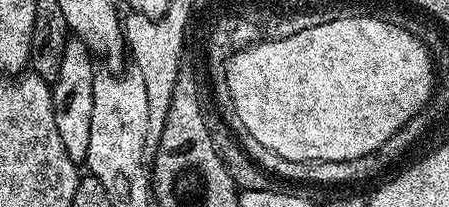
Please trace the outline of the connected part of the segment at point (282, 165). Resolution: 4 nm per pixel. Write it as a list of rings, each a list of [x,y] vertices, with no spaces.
[[[419,118],[409,121],[402,130],[394,133],[389,139],[371,155],[363,155],[357,159],[347,159],[346,161],[290,161],[286,157],[278,157],[266,145],[258,145],[258,141],[250,138],[243,140],[244,152],[264,170],[269,177],[276,175],[280,179],[285,179],[288,183],[321,183],[324,187],[340,187],[343,183],[364,183],[367,179],[372,179],[387,163],[395,161],[399,155],[404,155],[408,151],[408,146],[423,133],[424,127],[420,124]]]

